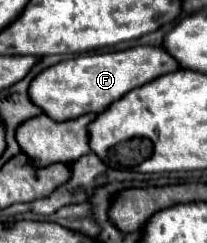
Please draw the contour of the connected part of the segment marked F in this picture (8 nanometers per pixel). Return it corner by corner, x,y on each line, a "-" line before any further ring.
133,47
125,51
83,55
69,61
61,61
43,73
39,73
29,87
29,97
55,121
69,121
85,113
103,113
113,101
119,101
131,89
177,71
179,61
171,57
163,47

